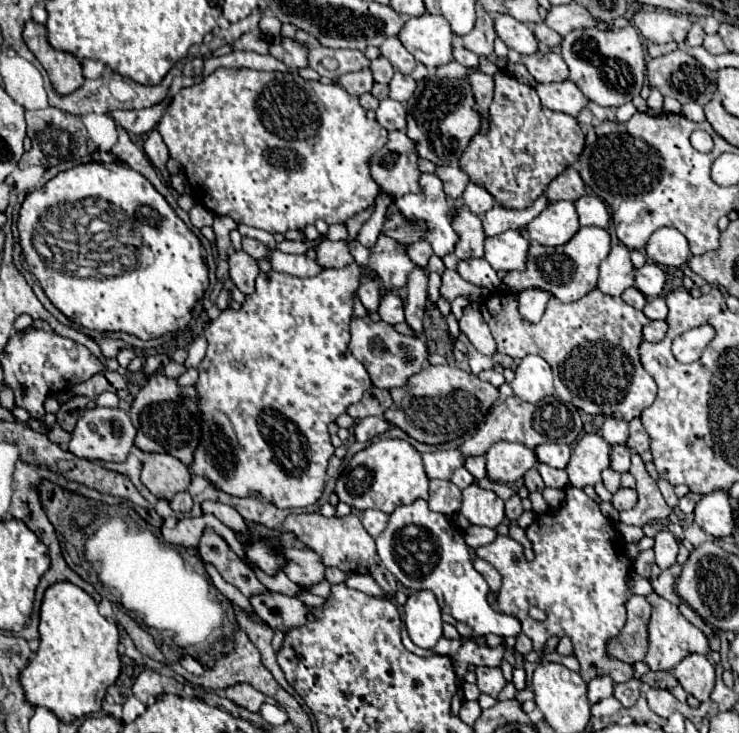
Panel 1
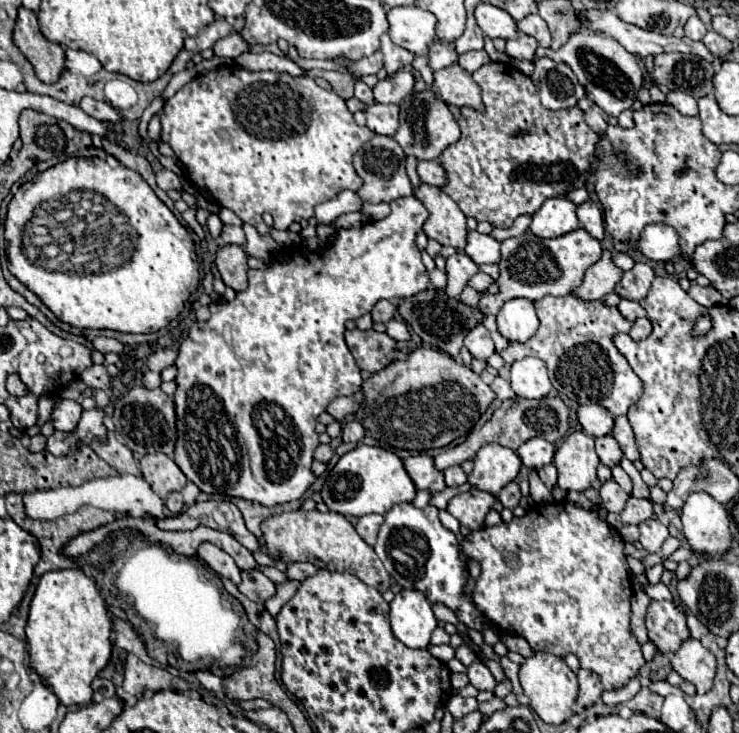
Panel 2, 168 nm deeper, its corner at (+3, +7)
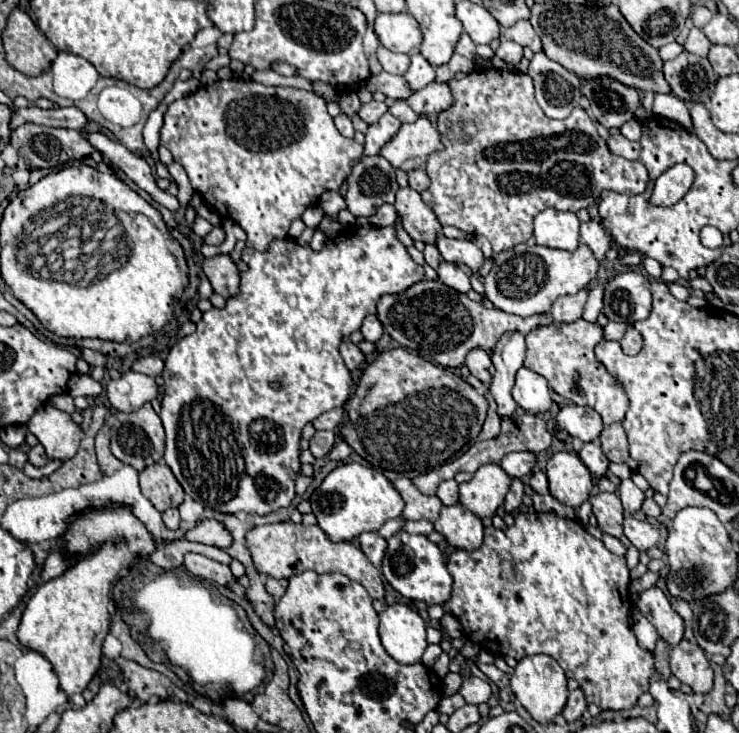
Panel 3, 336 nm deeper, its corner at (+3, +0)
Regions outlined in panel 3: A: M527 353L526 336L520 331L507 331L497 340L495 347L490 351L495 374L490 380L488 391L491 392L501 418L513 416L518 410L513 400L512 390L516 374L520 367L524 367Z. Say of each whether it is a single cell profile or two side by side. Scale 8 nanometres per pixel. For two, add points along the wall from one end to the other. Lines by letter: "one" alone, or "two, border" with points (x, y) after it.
A: one

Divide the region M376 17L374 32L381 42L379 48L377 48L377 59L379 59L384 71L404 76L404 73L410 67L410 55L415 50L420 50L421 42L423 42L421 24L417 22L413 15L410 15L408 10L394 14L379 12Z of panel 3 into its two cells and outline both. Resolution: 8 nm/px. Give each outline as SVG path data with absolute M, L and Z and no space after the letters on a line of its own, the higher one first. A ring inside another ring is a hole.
M408 10L394 14L379 12L376 17L374 32L389 51L410 56L420 50L423 30Z
M380 44L379 48L377 48L376 55L382 65L382 69L388 73L404 76L404 73L410 67L410 56L389 51L383 44Z

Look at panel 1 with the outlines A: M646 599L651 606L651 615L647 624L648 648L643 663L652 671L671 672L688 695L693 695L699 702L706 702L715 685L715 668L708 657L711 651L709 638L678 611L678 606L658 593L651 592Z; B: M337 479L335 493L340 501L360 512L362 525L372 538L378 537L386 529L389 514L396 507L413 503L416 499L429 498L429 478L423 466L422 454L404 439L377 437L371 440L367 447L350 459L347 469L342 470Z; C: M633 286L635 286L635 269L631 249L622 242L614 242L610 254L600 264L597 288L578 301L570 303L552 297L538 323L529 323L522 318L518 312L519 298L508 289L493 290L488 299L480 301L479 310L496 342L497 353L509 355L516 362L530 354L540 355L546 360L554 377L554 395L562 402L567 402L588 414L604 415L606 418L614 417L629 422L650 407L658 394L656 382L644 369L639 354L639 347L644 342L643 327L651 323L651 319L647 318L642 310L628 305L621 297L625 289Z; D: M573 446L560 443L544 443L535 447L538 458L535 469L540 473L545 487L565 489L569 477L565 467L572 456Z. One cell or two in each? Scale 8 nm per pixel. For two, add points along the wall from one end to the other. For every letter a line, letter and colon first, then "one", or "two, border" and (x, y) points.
A: two, border (707, 655), (705, 653), (690, 653), (672, 672)
B: two, border (359, 511), (365, 508), (374, 508), (388, 514)
C: two, border (597, 288), (603, 293), (620, 296)
D: two, border (538, 462), (544, 462), (549, 466), (564, 469)

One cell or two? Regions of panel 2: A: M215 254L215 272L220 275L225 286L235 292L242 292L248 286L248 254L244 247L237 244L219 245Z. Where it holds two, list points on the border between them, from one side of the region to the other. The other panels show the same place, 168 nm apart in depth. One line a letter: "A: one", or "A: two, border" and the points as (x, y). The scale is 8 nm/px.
A: one

